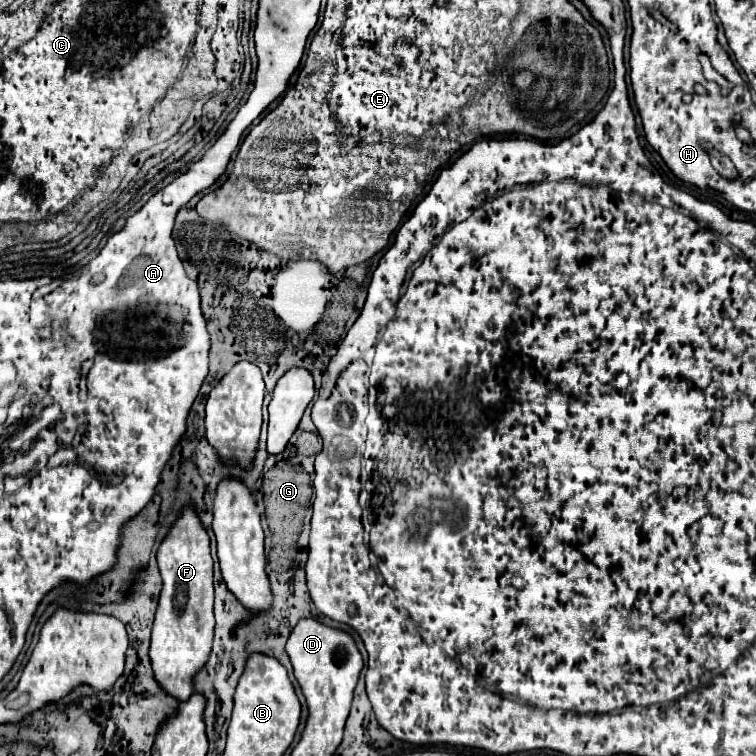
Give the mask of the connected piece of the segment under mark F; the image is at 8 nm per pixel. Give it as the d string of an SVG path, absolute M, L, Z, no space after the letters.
M185 507L183 515L169 529L165 541L157 551L157 563L163 577L159 607L155 613L149 659L153 677L159 687L185 701L195 693L193 679L205 667L213 647L213 559L209 549L209 535L203 529L193 507Z

